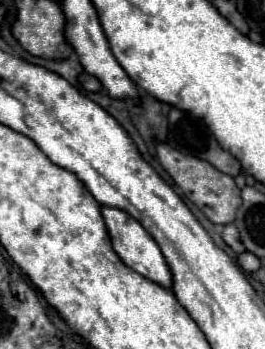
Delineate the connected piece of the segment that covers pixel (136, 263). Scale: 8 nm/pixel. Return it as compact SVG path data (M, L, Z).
M101 207L101 213L103 213L105 225L109 229L109 235L111 235L111 241L113 241L113 249L121 257L121 261L127 267L135 269L137 273L141 273L143 277L159 283L165 289L171 289L171 271L169 271L169 265L167 265L163 253L159 251L157 243L153 241L153 237L141 227L141 223L135 221L129 213L125 213L121 209L115 209L115 207Z

